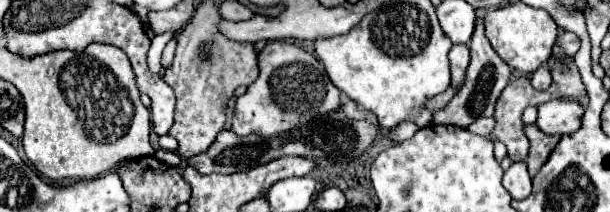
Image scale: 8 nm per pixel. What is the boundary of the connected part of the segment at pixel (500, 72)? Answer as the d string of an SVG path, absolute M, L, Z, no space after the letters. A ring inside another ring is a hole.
M482 19L476 21L476 29L470 41L470 67L468 67L468 77L464 87L454 95L454 99L440 111L434 113L432 123L434 125L458 125L458 127L468 127L474 119L478 117L490 117L494 113L494 105L502 93L502 89L508 85L510 81L510 67L498 57L498 53L492 49L490 41L484 35L484 25Z

